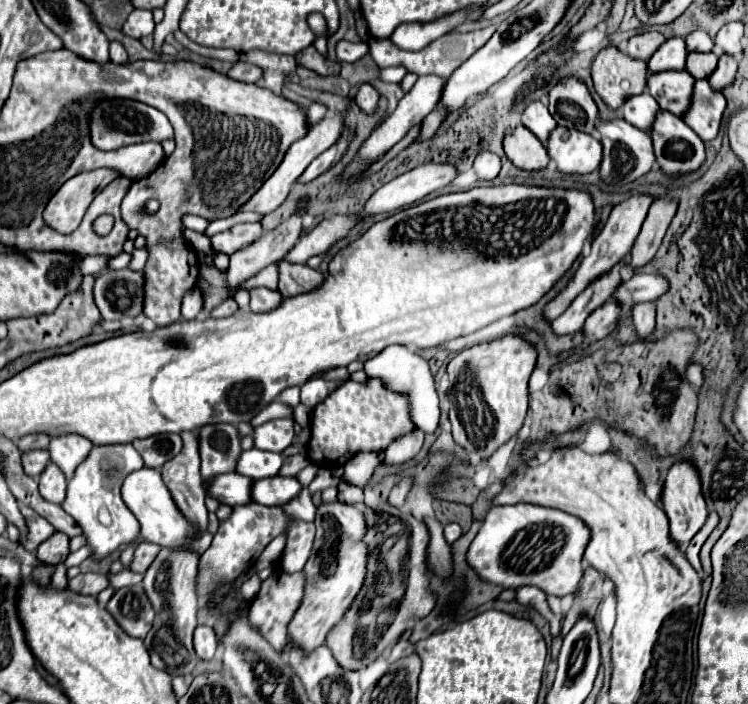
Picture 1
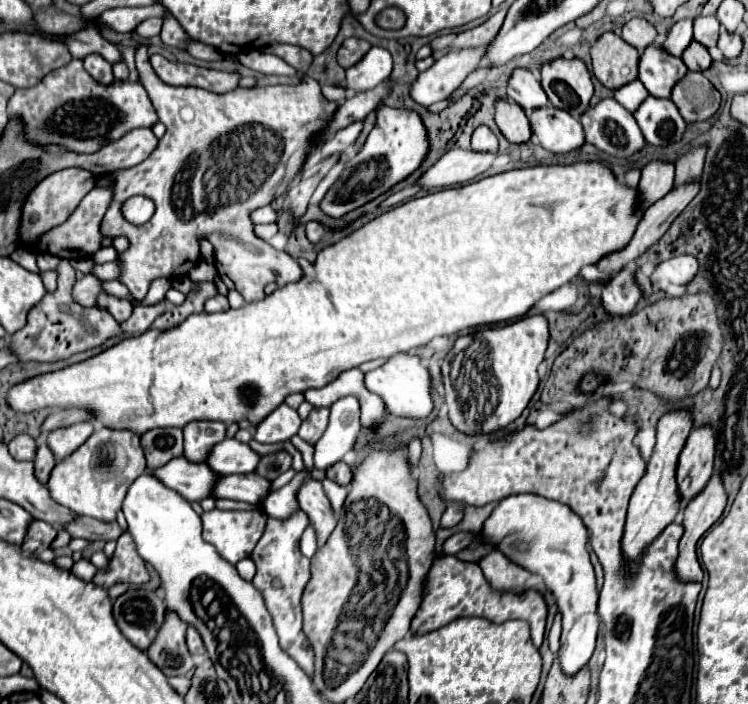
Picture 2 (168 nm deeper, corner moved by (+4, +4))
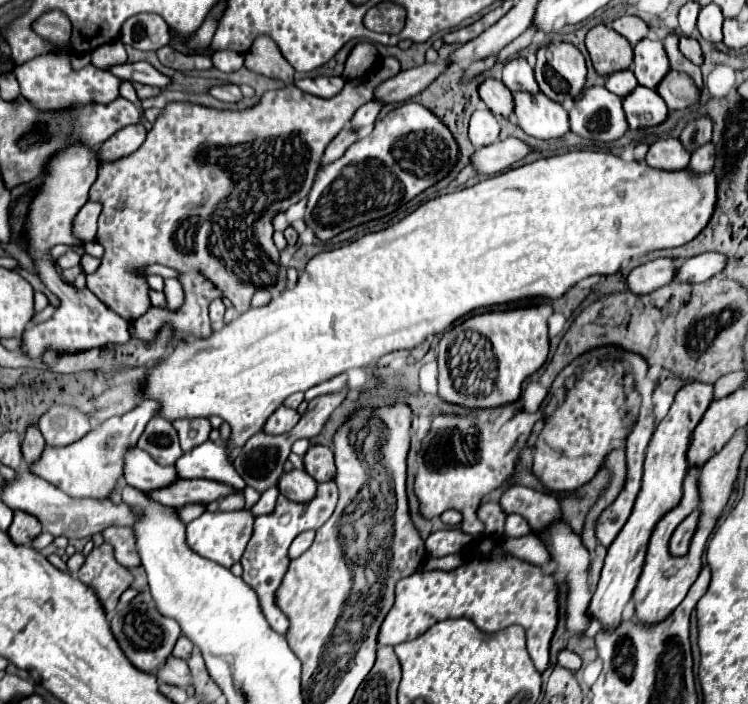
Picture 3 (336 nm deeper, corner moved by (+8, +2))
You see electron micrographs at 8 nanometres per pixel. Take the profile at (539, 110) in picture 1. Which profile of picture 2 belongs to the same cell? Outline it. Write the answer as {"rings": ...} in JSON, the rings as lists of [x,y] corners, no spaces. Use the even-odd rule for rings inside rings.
{"rings":[[[527,69],[513,71],[513,75],[509,79],[507,93],[525,113],[531,113],[533,109],[549,105],[549,99],[545,95],[545,91],[541,89],[539,79]]]}

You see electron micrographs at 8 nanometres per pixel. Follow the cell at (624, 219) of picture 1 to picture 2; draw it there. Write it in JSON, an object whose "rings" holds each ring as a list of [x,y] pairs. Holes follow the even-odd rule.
{"rings":[[[651,161],[641,171],[641,181],[637,185],[637,211],[647,209],[657,199],[667,195],[673,187],[673,173],[675,167],[663,161]]]}

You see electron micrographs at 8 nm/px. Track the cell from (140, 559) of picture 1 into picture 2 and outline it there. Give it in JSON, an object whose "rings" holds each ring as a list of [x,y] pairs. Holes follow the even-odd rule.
{"rings":[[[123,533],[117,539],[117,549],[115,549],[113,559],[109,561],[109,569],[99,571],[93,583],[101,587],[109,587],[113,583],[141,585],[147,579],[149,579],[149,573],[145,569],[145,561],[141,561],[141,557],[137,555],[133,537],[129,533]]]}

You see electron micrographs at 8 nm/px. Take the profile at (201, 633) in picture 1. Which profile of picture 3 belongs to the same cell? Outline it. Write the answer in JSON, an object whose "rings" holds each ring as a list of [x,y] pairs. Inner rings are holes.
{"rings":[[[181,635],[181,637],[177,639],[177,645],[175,645],[175,649],[173,649],[173,655],[187,661],[187,659],[191,657],[191,653],[193,653],[193,643],[191,643],[185,635]]]}

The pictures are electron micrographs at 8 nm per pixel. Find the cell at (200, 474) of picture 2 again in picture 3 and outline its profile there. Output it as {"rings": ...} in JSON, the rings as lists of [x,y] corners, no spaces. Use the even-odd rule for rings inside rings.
{"rings":[[[129,447],[129,451],[125,453],[123,479],[135,489],[151,491],[177,481],[177,473],[175,467],[161,467],[159,463],[155,463],[147,451],[139,451],[139,447]]]}

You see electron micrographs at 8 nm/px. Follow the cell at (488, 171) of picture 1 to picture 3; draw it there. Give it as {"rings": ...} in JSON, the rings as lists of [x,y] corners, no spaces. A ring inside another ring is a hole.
{"rings":[[[477,109],[471,115],[469,139],[475,147],[485,147],[495,143],[499,137],[499,121],[489,109]]]}

